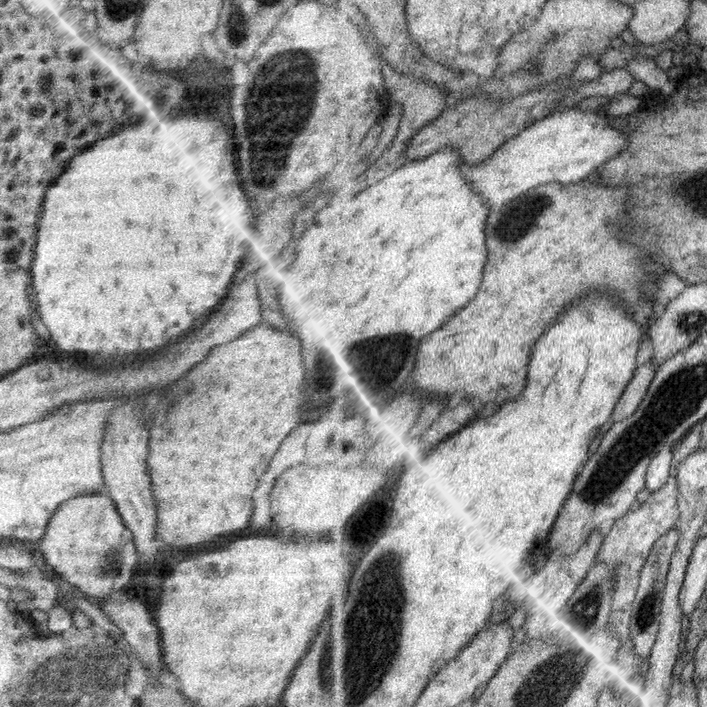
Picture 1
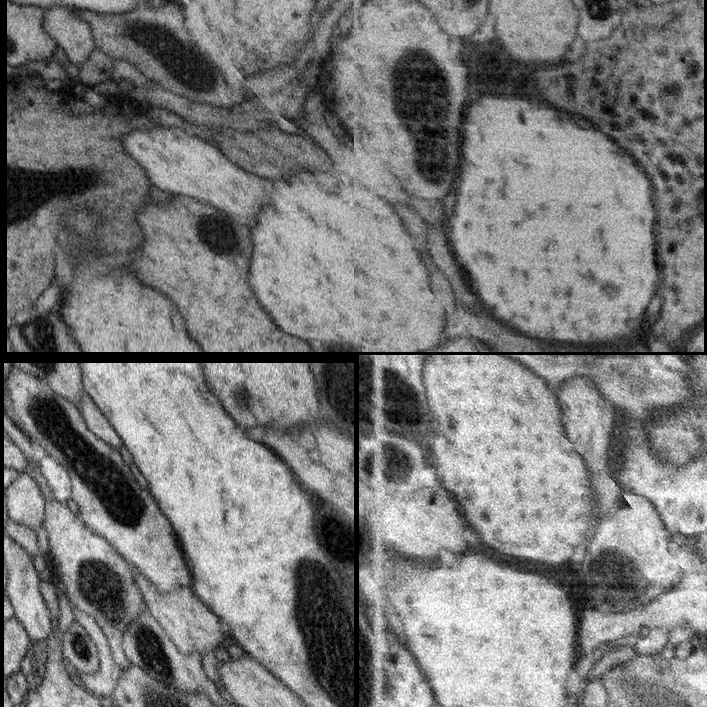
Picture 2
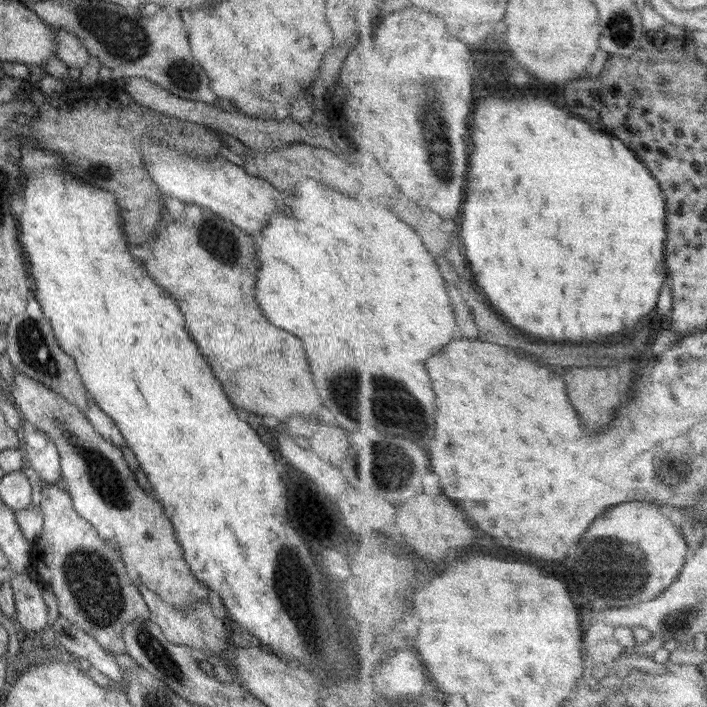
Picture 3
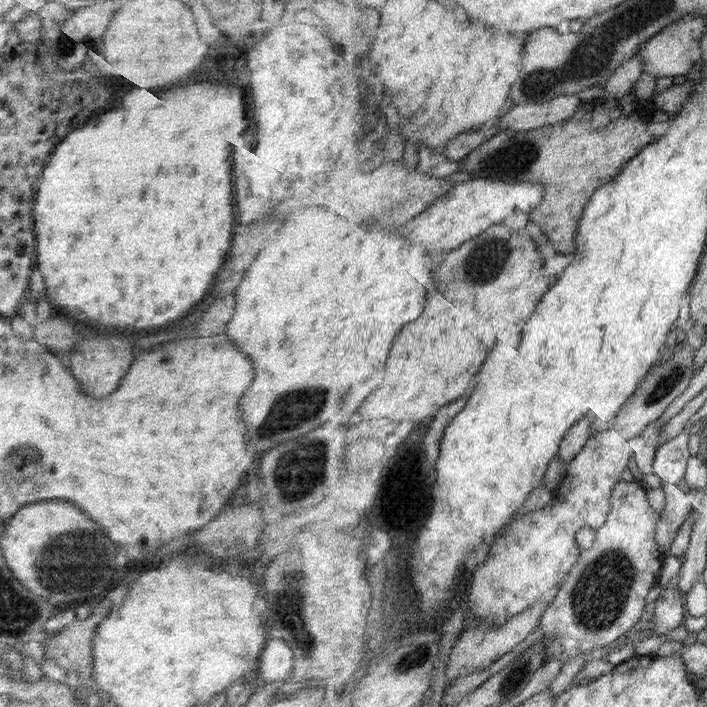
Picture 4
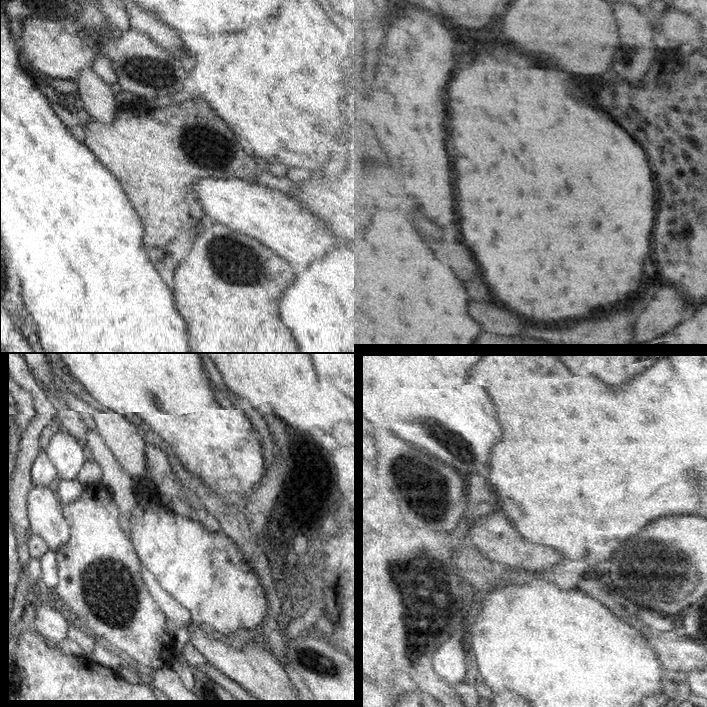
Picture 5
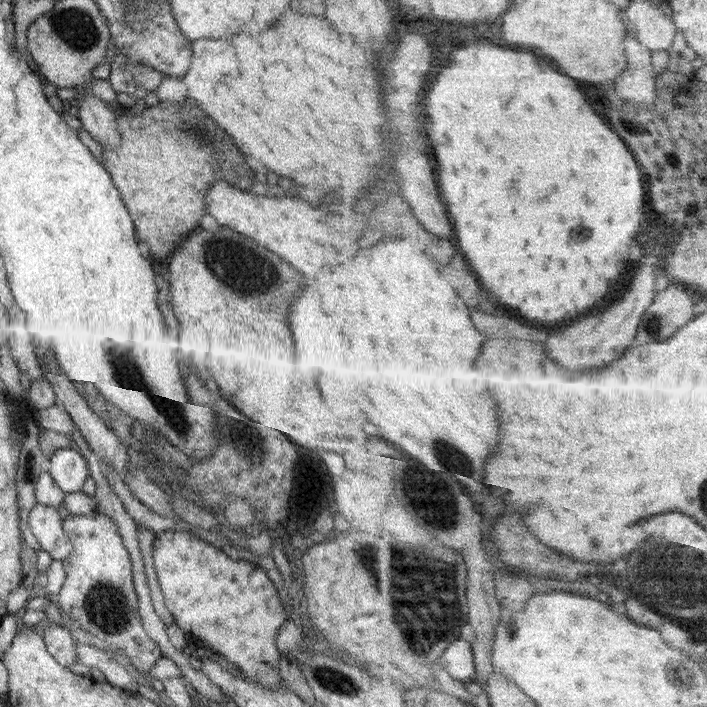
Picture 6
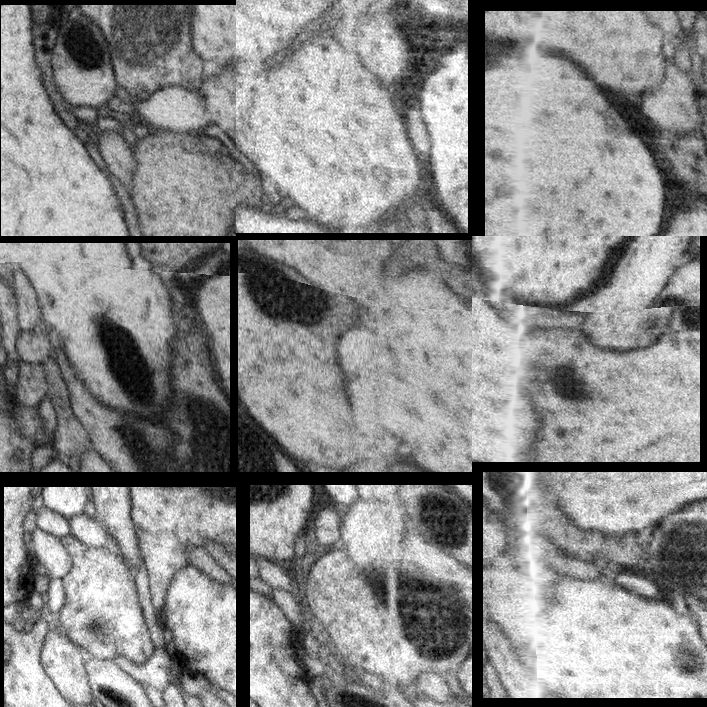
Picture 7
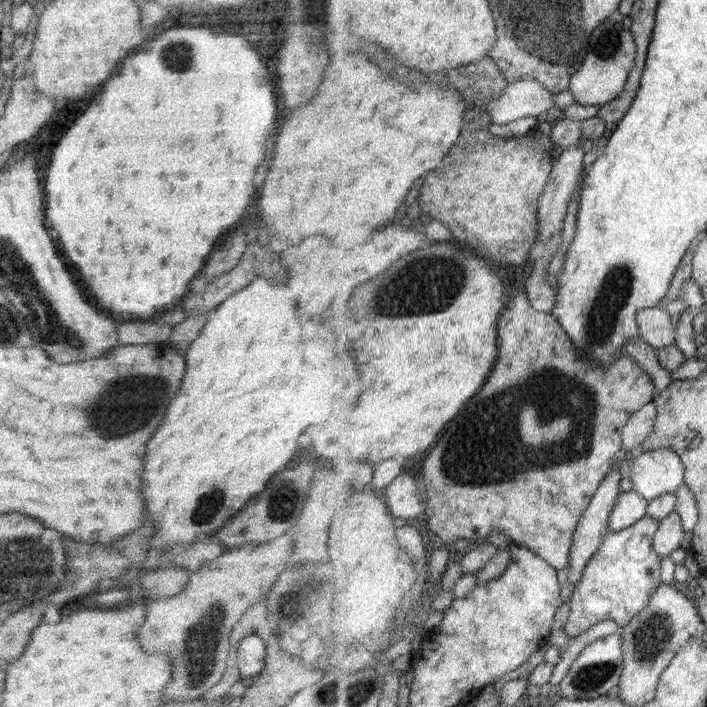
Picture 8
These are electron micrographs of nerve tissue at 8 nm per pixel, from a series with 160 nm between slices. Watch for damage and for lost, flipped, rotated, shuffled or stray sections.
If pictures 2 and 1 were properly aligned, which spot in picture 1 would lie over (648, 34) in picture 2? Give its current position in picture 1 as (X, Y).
(44, 40)

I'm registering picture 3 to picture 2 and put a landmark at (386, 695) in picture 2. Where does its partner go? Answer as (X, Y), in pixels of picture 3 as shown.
(374, 686)

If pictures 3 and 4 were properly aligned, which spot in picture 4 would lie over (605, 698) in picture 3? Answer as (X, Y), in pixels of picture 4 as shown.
(92, 692)

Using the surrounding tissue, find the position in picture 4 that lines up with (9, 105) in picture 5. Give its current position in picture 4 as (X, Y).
(698, 112)

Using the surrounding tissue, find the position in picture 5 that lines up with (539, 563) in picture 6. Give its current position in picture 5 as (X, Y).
(537, 560)

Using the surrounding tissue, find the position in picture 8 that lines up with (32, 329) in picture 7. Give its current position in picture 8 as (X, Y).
(680, 313)

